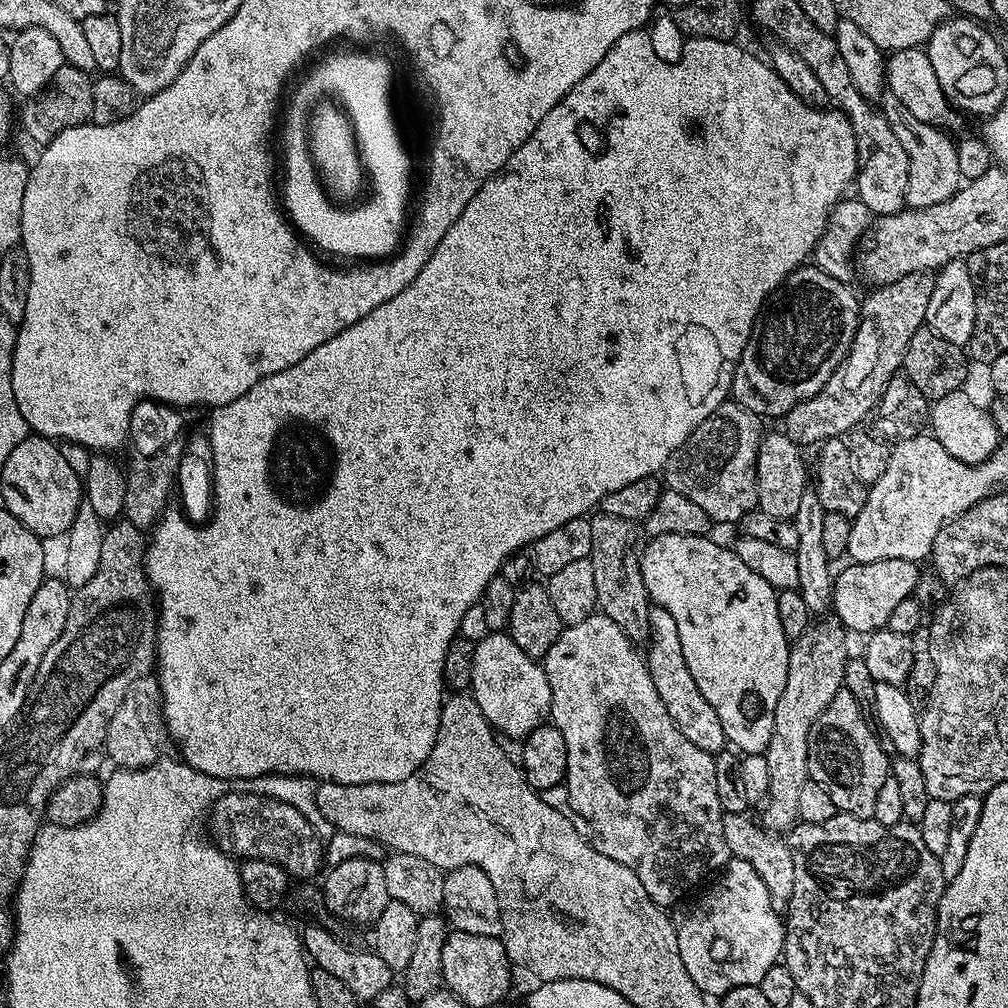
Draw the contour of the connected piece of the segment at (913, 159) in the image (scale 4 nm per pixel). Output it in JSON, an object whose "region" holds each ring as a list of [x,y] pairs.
{"region":[[[899,106],[893,108],[884,108],[883,114],[890,126],[893,128],[895,137],[901,142],[902,147],[906,150],[906,157],[909,158],[909,184],[906,186],[905,198],[909,209],[929,208],[930,206],[938,206],[942,202],[946,202],[955,192],[959,192],[962,187],[962,177],[960,175],[960,153],[957,145],[952,144],[952,140],[947,131],[941,130],[935,124],[927,124],[918,118],[914,118],[914,114],[910,114],[910,110]]]}

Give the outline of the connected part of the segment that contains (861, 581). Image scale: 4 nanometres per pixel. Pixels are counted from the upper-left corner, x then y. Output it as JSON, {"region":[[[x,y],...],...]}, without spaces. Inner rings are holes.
{"region":[[[883,559],[881,562],[849,563],[833,579],[832,603],[835,617],[851,633],[869,635],[885,629],[891,611],[903,598],[913,595],[920,575],[919,565],[908,559]]]}

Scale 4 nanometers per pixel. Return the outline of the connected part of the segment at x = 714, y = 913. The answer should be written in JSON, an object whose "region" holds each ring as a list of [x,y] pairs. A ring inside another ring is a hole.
{"region":[[[729,860],[720,878],[678,924],[682,966],[694,978],[694,986],[708,998],[725,996],[738,986],[760,985],[763,975],[781,959],[786,931],[781,913],[779,916],[771,908],[774,901],[766,882],[750,862]]]}

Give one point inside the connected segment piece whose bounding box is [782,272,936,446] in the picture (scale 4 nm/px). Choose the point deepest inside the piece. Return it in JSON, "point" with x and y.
{"point":[878,350]}

